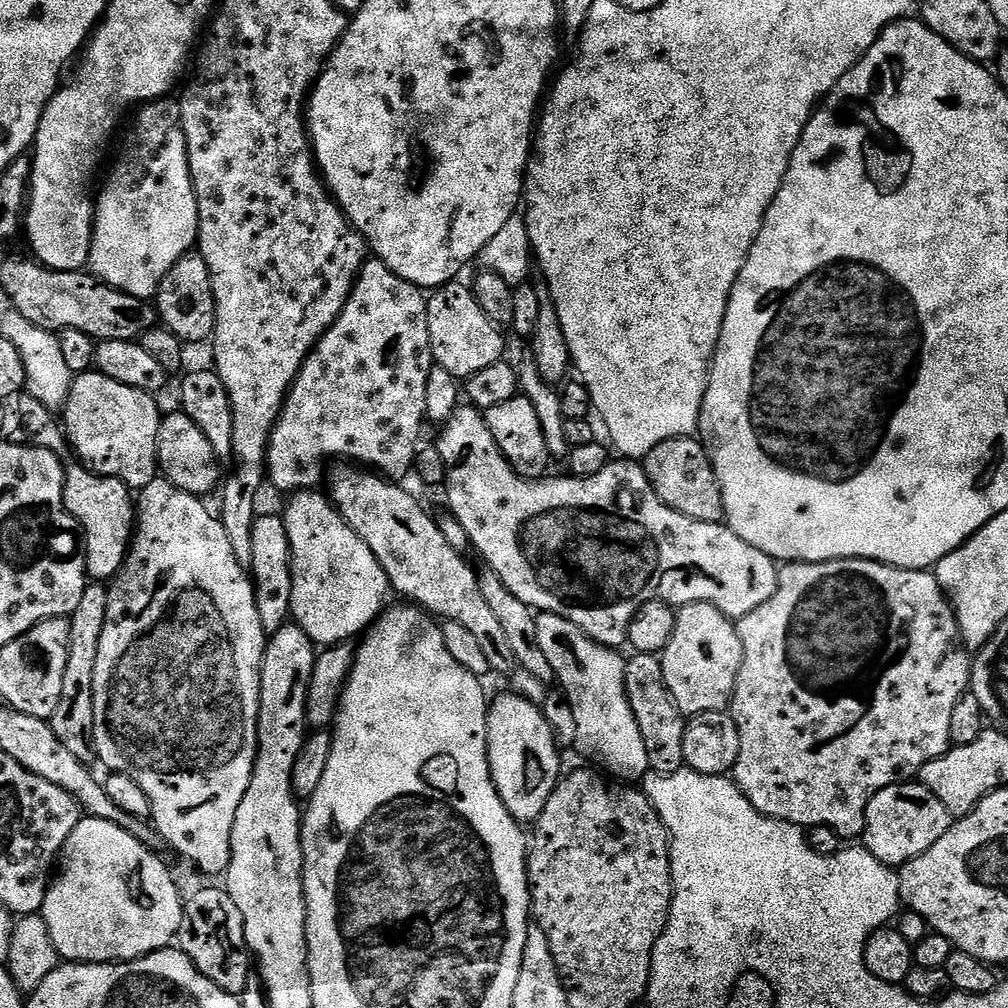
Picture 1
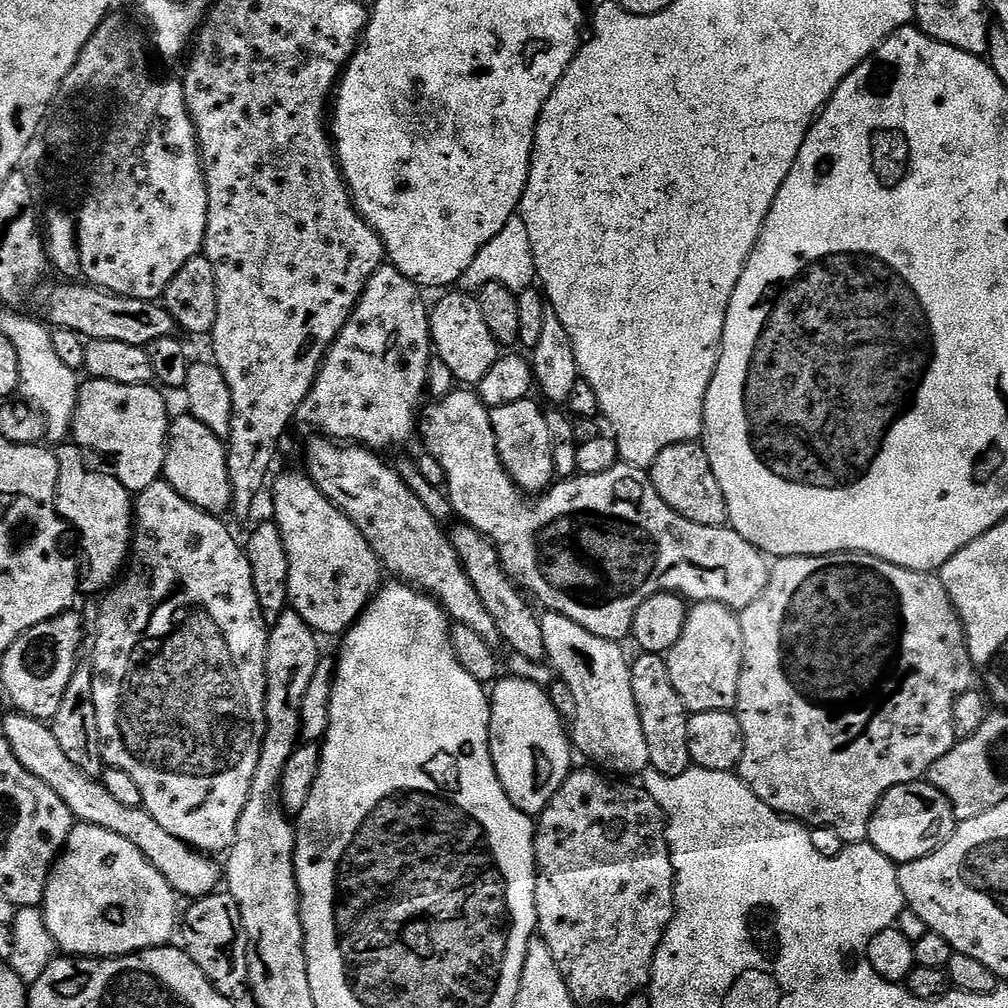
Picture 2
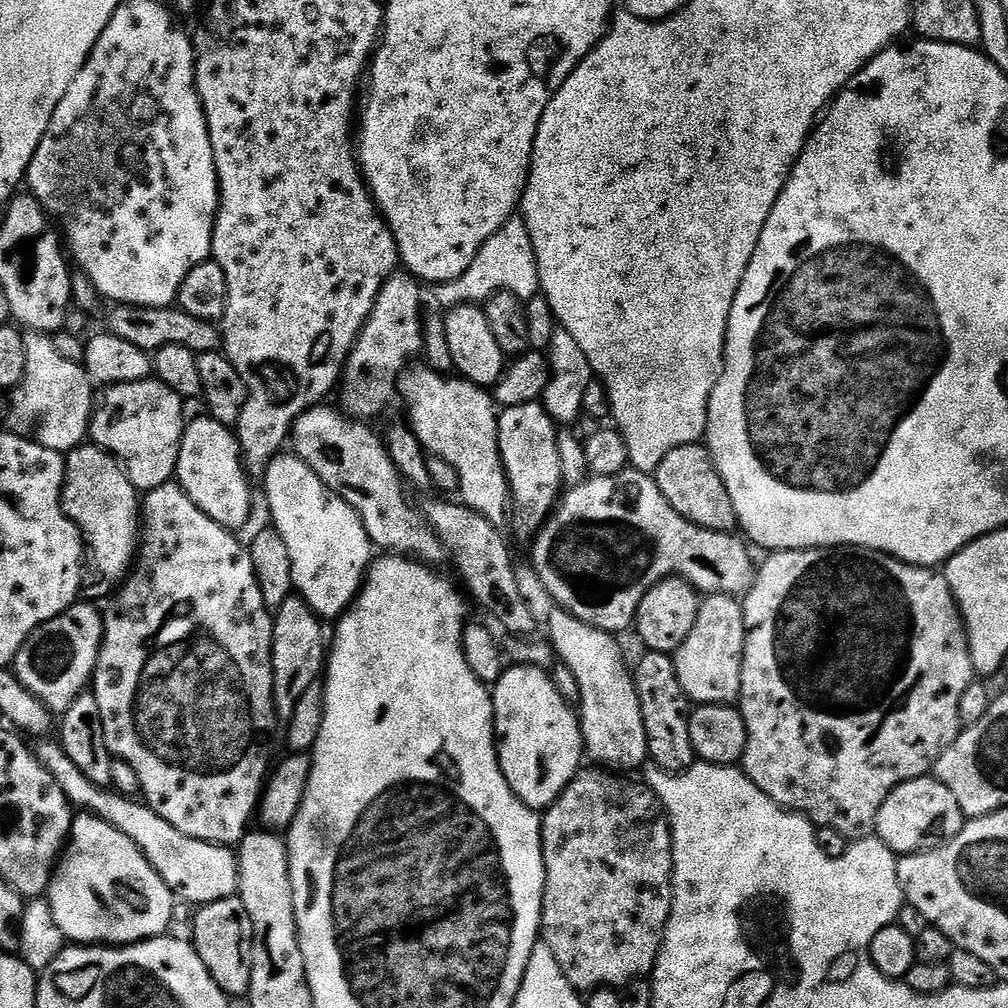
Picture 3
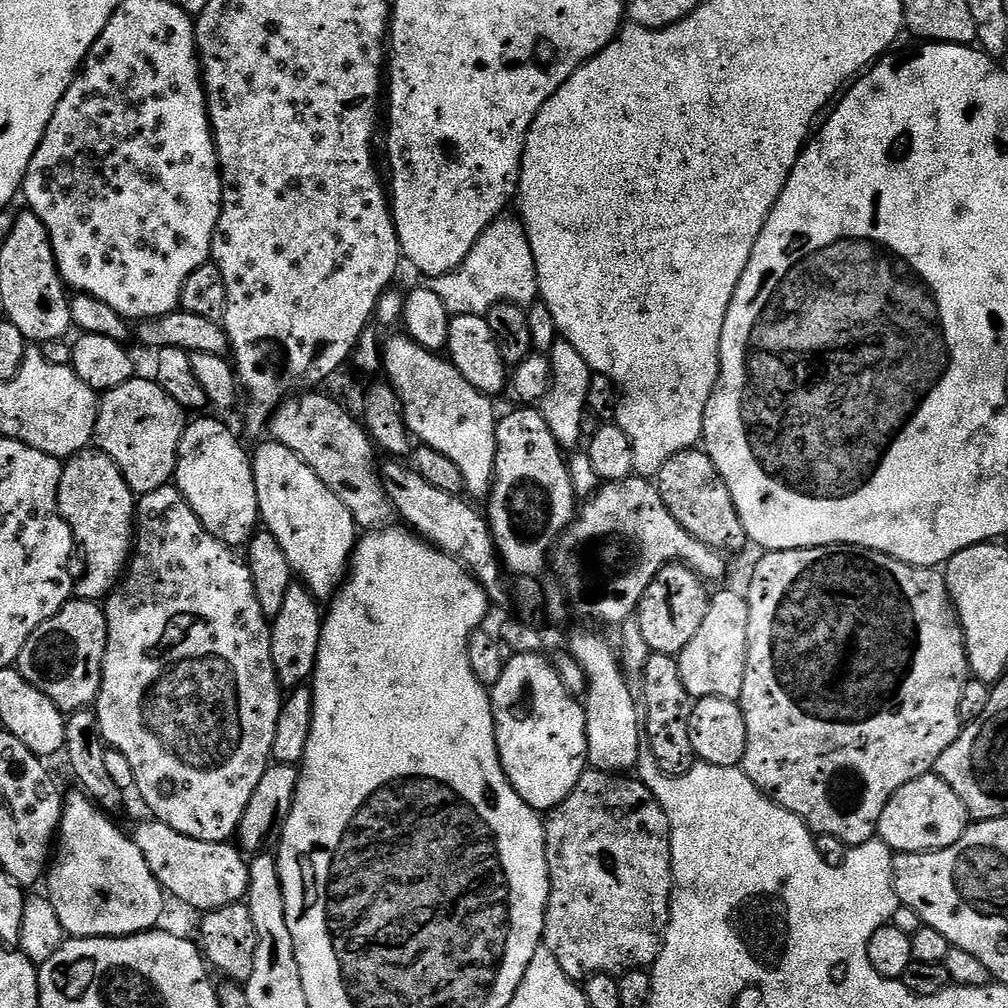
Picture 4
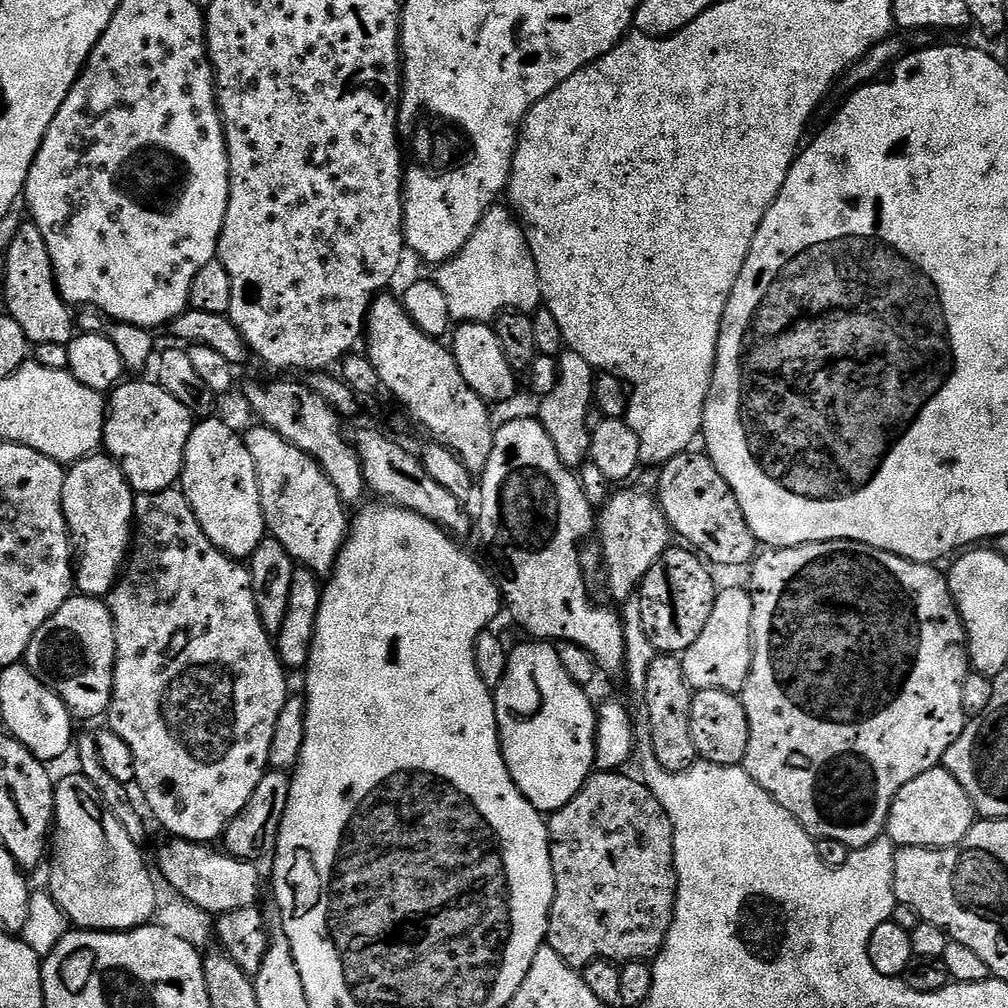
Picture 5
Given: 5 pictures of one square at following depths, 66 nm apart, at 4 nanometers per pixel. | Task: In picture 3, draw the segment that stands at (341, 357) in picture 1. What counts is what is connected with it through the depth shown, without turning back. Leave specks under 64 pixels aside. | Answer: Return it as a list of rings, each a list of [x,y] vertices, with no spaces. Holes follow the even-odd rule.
[[[411,274],[400,275],[389,276],[380,287],[372,312],[344,361],[342,379],[338,384],[339,407],[345,416],[359,422],[372,422],[375,416],[382,415],[391,406],[396,396],[396,379],[404,368],[404,360],[412,360],[416,355],[419,357],[424,346],[421,285]]]

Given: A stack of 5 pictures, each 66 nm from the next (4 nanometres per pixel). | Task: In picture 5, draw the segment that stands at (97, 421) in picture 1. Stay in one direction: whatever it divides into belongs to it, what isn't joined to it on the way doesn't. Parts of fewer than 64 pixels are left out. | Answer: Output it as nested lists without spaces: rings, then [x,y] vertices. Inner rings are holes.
[[[151,379],[130,380],[117,384],[107,397],[103,447],[107,455],[121,468],[122,474],[128,479],[129,486],[136,494],[164,492],[180,479],[180,471],[184,469],[186,442],[192,433],[194,417],[190,410],[186,410],[186,406],[182,406],[182,402],[178,402],[178,398],[166,394],[166,390],[162,390],[160,384]]]

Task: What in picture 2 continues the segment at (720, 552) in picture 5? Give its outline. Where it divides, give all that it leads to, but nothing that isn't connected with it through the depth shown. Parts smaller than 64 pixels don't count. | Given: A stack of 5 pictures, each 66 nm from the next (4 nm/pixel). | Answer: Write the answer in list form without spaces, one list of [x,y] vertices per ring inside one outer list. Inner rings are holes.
[[[703,443],[675,444],[666,446],[658,458],[654,458],[650,469],[654,490],[682,518],[690,522],[698,522],[702,526],[722,528],[728,524],[728,507],[722,494],[722,486],[718,486],[718,478],[714,478],[714,470],[710,466],[710,458],[706,454]]]

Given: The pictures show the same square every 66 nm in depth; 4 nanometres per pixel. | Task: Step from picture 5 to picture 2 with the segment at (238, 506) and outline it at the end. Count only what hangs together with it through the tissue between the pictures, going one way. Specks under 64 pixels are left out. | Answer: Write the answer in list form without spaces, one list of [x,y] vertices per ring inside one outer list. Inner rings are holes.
[[[183,414],[171,421],[168,429],[168,453],[164,463],[163,479],[186,502],[198,506],[203,512],[211,512],[213,516],[223,517],[232,506],[232,487],[228,473],[228,449],[225,441],[210,430],[210,426],[202,426],[198,418]]]

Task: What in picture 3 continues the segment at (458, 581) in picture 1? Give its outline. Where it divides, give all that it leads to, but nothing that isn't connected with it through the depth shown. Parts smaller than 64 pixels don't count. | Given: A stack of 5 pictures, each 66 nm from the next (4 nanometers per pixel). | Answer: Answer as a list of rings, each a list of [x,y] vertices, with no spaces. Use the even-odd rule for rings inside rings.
[[[324,407],[308,408],[293,421],[291,451],[359,514],[362,526],[366,526],[368,537],[377,549],[384,548],[380,550],[388,554],[415,558],[429,566],[445,563],[442,542],[429,527],[427,519],[408,505],[405,481],[391,461],[381,437],[376,437],[367,423],[347,417],[335,407]]]

